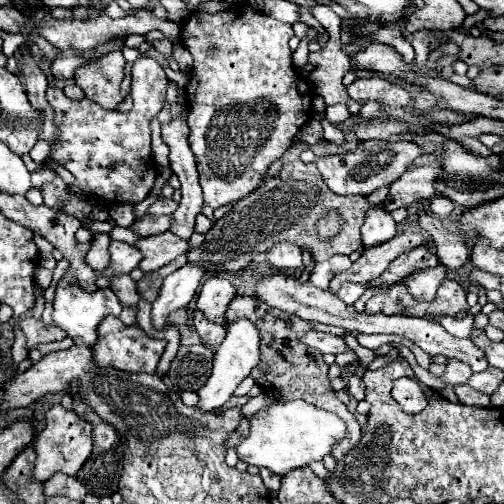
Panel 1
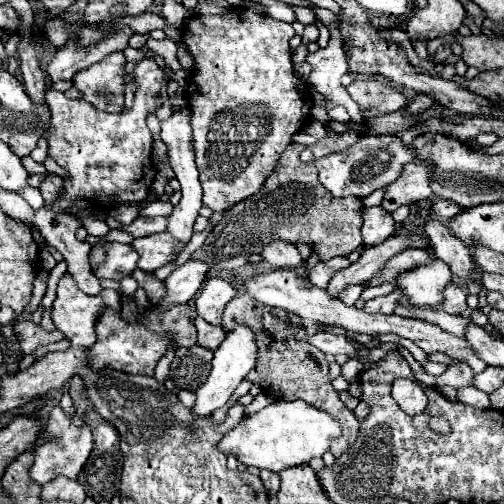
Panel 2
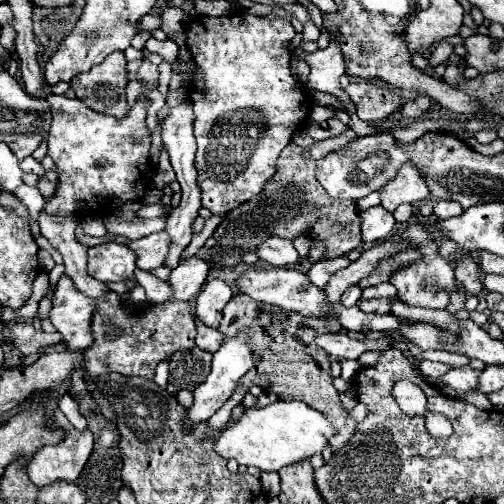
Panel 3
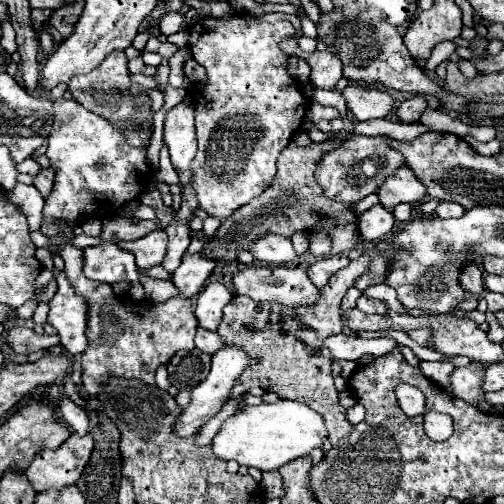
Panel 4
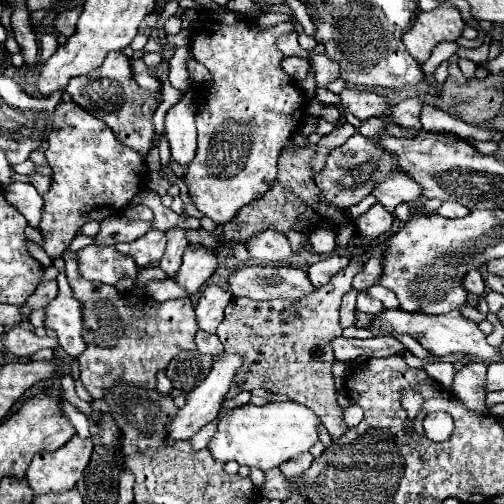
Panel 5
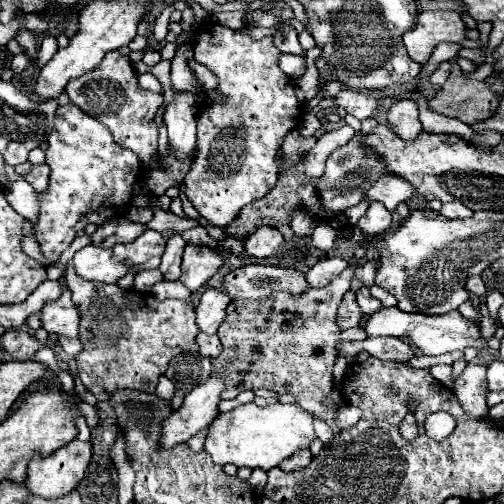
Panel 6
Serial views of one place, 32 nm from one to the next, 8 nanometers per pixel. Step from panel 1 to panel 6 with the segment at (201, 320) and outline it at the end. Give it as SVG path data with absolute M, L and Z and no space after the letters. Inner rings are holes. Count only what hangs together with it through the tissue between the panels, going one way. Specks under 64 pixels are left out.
M200 332L198 338L196 338L196 342L198 342L198 346L200 346L200 354L202 354L202 356L216 358L216 356L222 352L222 346L220 346L218 336L210 336L210 334Z

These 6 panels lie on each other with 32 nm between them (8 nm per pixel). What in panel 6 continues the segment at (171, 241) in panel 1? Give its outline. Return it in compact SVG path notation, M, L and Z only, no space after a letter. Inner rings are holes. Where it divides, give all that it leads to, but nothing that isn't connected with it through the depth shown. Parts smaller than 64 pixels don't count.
M144 230L136 240L128 244L116 244L112 252L114 252L114 260L128 260L132 266L142 266L152 256L162 256L164 238L160 232Z

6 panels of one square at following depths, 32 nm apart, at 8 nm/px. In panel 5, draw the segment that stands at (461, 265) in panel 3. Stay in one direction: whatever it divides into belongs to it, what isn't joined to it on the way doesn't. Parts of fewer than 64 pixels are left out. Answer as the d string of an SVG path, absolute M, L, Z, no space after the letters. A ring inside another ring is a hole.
M468 272L466 278L464 278L464 288L470 292L470 294L476 294L476 296L482 296L486 292L486 284L482 280L482 274L480 272Z

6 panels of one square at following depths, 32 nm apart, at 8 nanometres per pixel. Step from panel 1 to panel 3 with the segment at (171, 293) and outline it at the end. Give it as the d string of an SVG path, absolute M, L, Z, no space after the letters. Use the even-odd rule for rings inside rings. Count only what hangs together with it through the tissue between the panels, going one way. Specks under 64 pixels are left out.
M196 256L182 260L178 268L172 270L170 280L168 280L170 286L174 288L172 300L190 300L192 296L196 296L202 284L206 282L210 268L212 268L210 262Z

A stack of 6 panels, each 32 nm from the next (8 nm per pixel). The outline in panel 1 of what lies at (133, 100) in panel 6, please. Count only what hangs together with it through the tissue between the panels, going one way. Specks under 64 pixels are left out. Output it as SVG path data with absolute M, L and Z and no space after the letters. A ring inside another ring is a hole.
M110 52L100 60L78 68L74 82L84 90L88 100L100 104L104 110L116 110L122 102L120 82L124 78L124 64L126 60L122 52Z

